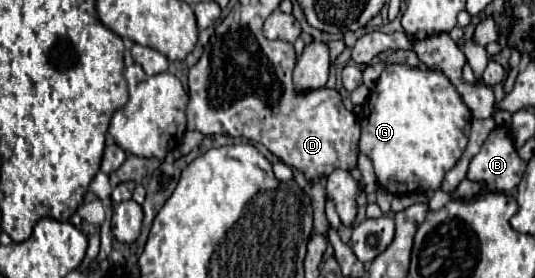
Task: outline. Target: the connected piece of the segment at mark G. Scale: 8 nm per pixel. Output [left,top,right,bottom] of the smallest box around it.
[360,64,470,196]

